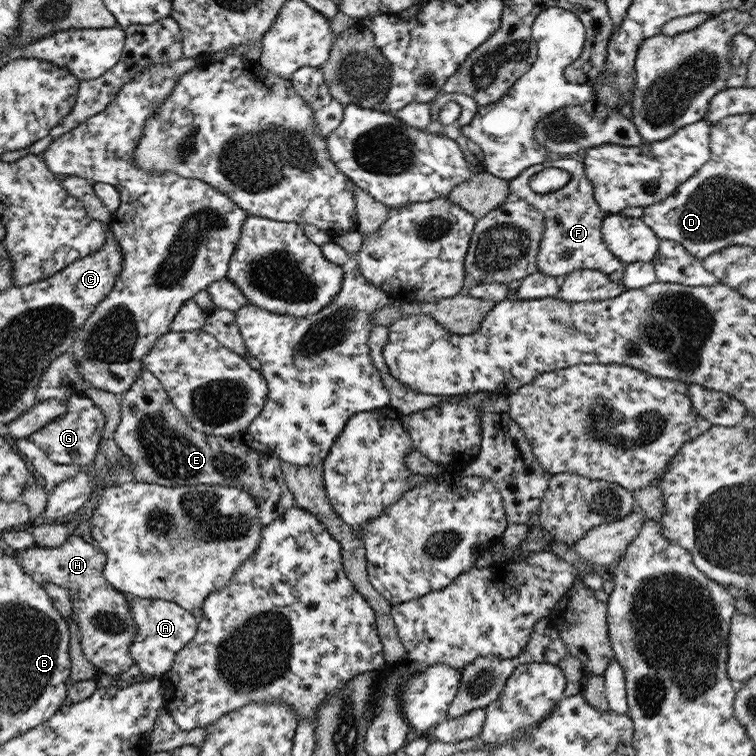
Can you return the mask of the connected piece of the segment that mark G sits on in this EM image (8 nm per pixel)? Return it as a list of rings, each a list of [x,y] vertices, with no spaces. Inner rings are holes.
[[[76,393],[68,400],[68,407],[62,415],[32,433],[27,439],[39,446],[49,460],[65,465],[86,467],[92,465],[101,447],[101,433],[106,424],[102,410],[85,393]]]

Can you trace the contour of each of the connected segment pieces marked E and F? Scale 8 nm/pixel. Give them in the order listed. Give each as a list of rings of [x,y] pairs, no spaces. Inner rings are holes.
[[[142,370],[138,379],[136,379],[136,382],[134,382],[134,384],[132,384],[132,386],[122,396],[119,396],[119,405],[121,410],[120,424],[118,424],[118,428],[114,430],[114,441],[116,441],[116,444],[120,447],[124,457],[131,462],[130,465],[134,467],[134,481],[160,484],[165,487],[194,486],[196,484],[222,484],[222,486],[226,484],[228,486],[238,486],[238,488],[246,490],[250,496],[254,496],[254,498],[256,498],[256,504],[258,504],[258,510],[260,510],[260,513],[258,513],[258,520],[260,520],[260,524],[262,524],[262,526],[270,524],[272,521],[276,520],[277,516],[282,515],[282,513],[294,507],[294,495],[290,492],[290,489],[288,489],[282,468],[278,464],[278,460],[274,454],[272,454],[273,451],[270,450],[270,448],[267,448],[265,452],[252,449],[250,444],[252,443],[253,438],[248,432],[237,432],[230,436],[214,436],[204,434],[204,432],[197,431],[195,428],[192,428],[190,424],[188,424],[188,420],[184,418],[184,415],[172,404],[172,401],[170,400],[166,390],[164,390],[162,383],[158,380],[157,376],[152,374],[152,372]]]
[[[572,157],[558,160],[548,159],[544,163],[525,168],[520,172],[516,178],[509,182],[509,192],[511,198],[524,200],[534,211],[540,212],[543,217],[545,229],[536,258],[537,272],[557,277],[590,268],[590,270],[604,272],[614,282],[621,280],[626,263],[613,256],[603,242],[601,225],[606,214],[601,212],[594,199],[593,186],[586,179],[584,163],[572,159]],[[552,167],[568,171],[570,182],[555,192],[548,192],[544,195],[534,193],[529,186],[530,177]]]

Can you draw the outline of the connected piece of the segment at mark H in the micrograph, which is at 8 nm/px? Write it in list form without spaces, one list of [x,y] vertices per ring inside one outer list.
[[[68,535],[66,542],[54,548],[34,546],[15,551],[14,557],[28,576],[43,587],[56,584],[68,590],[73,613],[78,620],[80,646],[84,658],[110,677],[126,673],[134,660],[128,647],[138,635],[136,622],[130,614],[128,597],[114,588],[103,574],[106,554],[77,535]]]

